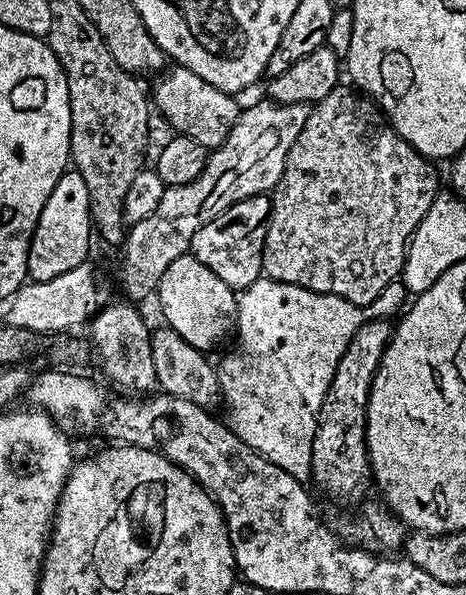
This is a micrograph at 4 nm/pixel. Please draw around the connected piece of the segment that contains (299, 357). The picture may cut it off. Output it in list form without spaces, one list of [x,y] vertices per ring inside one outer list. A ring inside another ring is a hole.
[[[265,276],[257,278],[237,295],[238,350],[232,351],[216,366],[218,389],[221,401],[226,401],[225,417],[230,431],[266,461],[284,468],[284,472],[288,472],[288,476],[292,476],[297,482],[309,483],[312,472],[312,440],[316,436],[320,404],[324,404],[328,384],[332,384],[332,376],[336,376],[336,364],[340,364],[344,348],[352,344],[352,336],[356,336],[364,323],[377,318],[389,319],[390,314],[394,313],[397,315],[407,298],[408,291],[401,280],[390,282],[388,288],[384,288],[384,292],[380,292],[380,296],[372,300],[372,304],[357,306],[335,294],[312,292],[303,286]]]

